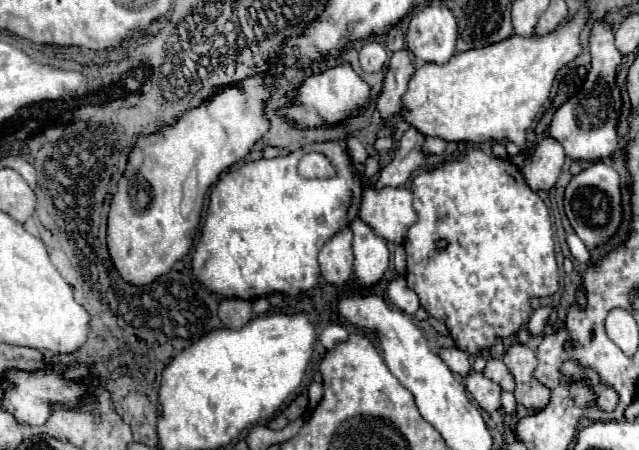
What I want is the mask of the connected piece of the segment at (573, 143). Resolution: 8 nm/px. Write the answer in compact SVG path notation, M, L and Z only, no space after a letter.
M594 22L592 30L590 30L590 54L592 54L592 68L584 80L582 92L576 94L574 98L566 100L554 114L552 124L550 124L550 136L556 138L564 150L566 156L574 158L574 160L606 160L612 158L616 144L618 144L618 118L620 118L620 106L622 106L622 96L620 96L620 88L616 84L616 68L622 62L622 52L614 46L614 30L602 22Z

